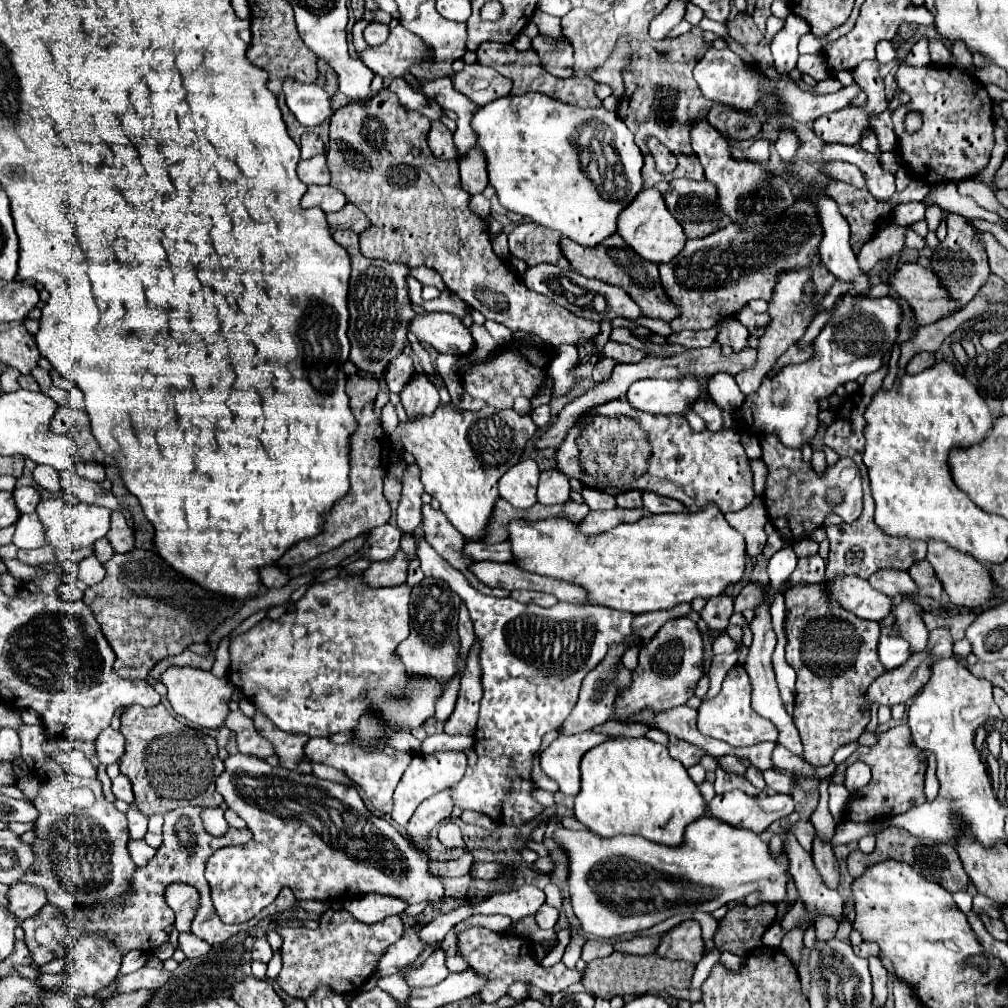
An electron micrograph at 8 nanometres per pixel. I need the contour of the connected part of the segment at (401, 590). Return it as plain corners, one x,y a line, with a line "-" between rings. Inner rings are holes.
350,576
350,578
332,578
324,584
312,584
306,594
296,602
296,610
292,614
284,614
282,618
278,620
270,620
270,618
264,618
260,620
254,628
238,634
232,644
230,644
230,670
228,670
228,682
232,682
234,686
242,688
242,692
248,696
248,700
254,702
254,706
258,710
262,710
280,730
284,732
304,732
308,734
310,738
314,736
330,736
330,734
336,734
336,732
350,732
354,730
354,726
358,724
358,718
362,716
362,710
366,710
368,706
376,708
376,710
382,710
382,714
386,714
386,718
398,718
398,722
402,722
402,726
406,726
408,730
420,726
426,718
434,716
434,704
436,700
440,698
440,690
438,690
438,682
420,682
416,678
406,678
406,672
402,670
402,664
400,662
394,662
394,650
396,646
408,638
410,633
410,586
402,584
402,586
394,586
394,588
370,588
362,582
360,576
-
292,634
306,634
304,638
292,638

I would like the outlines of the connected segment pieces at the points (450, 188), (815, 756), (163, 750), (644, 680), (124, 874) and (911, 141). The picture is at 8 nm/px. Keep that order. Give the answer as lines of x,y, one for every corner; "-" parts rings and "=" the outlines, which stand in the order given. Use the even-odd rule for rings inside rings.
386,88
374,94
368,102
348,102
330,118
330,142
328,142
328,168
332,172
332,186
344,192
346,200
358,206
370,220
370,228
360,232
360,250
366,258
382,258
388,262
400,262
410,268
428,266
440,272
446,288
462,298
468,306
478,310
488,320
496,320
512,332
534,334
540,340
560,346
576,344
578,338
594,338
600,332
600,324
580,318
570,310
558,306
550,298
528,290
506,268
506,262
492,252
488,224
470,212
470,194
460,186
460,172
456,160
436,160
426,144
430,120
400,104
398,96
=
812,584
812,586
794,586
792,590
784,592
786,598
786,660
796,670
796,702
794,702
794,724
800,732
804,744
804,758
814,766
826,766
832,762
832,756
838,748
856,742
858,736
864,732
870,714
862,710
866,702
862,700
862,690
870,686
880,674
884,674
884,666
878,662
876,646
878,646
878,628
868,628
868,622
842,610
834,600
826,594
826,584
-
822,606
828,606
830,612
822,612
=
164,704
154,708
128,706
120,722
120,732
126,738
126,754
120,762
120,772
130,778
136,796
134,802
142,814
152,816
184,806
218,808
224,802
216,792
216,778
222,774
224,764
218,758
218,746
212,736
182,724
=
676,618
666,622
656,636
644,644
640,650
638,666
632,678
632,690
626,694
618,694
616,712
620,716
630,716
650,706
654,710
668,710
680,704
686,704
688,698
694,696
694,686
702,678
704,668
704,642
702,634
694,620
=
74,774
50,778
34,798
34,806
40,812
34,826
36,862
30,872
26,872
24,882
42,886
48,894
48,902
68,916
74,914
76,906
102,904
116,894
126,892
130,874
136,870
126,848
126,842
130,840
128,822
114,804
106,802
98,780
84,780
-
80,786
88,786
96,794
96,804
88,810
78,810
70,798
70,792
=
906,58
900,60
898,72
896,72
896,84
902,92
906,92
910,96
908,104
900,104
894,112
892,112
892,122
894,122
894,134
898,138
898,152
904,158
904,164
908,168
908,172
928,184
942,184
942,182
954,182
954,180
968,180
972,178
976,172
984,170
990,162
990,152
994,146
994,102
986,90
986,86
982,82
978,82
974,76
964,74
962,70
954,68
954,66
910,66
906,62
-
910,108
918,108
922,112
922,128
916,134
906,134
902,120
904,114

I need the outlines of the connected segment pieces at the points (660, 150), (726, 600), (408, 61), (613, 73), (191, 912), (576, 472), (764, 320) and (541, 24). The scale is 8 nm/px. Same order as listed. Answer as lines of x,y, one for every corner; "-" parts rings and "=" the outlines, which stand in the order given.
649,142
647,144
649,151
655,159
656,168
663,174
672,172
677,164
676,157
668,150
667,147
659,142
=
722,592
706,600
706,606
700,612
710,630
724,630
728,626
730,614
732,614
732,596
728,592
=
398,24
382,46
360,52
360,58
382,78
400,78
408,74
414,64
428,64
432,60
432,52
422,38
414,36
410,30
402,30
=
620,42
616,46
616,54
606,62
602,64
598,70
594,70
592,78
596,82
602,82
602,84
610,84
612,86
612,94
620,100
624,96
624,84
622,84
622,76
620,76
620,70
626,66
626,56
630,54
630,46
628,42
=
174,882
166,888
166,902
176,914
176,930
178,932
188,932
190,924
198,912
200,904
200,892
192,888
190,884
180,884
=
576,425
568,430
564,442
556,451
556,468
568,476
568,478
579,480
583,485
588,484
588,486
597,487
599,484
597,479
584,473
578,461
579,450
576,439
581,434
583,427
583,425
=
744,306
736,316
748,328
750,336
756,336
756,338
760,338
764,334
766,324
770,322
770,316
768,314
758,314
752,308
748,308
748,306
=
540,12
540,16
532,16
532,22
538,26
540,34
554,36
554,38
560,38
560,36
562,36
560,18
554,18
554,16
546,14
546,12

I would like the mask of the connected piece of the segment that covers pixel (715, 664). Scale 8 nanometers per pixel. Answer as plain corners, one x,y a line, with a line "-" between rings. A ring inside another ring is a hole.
739,644
738,649
731,654
719,654
713,657
708,672
710,679
709,690
703,698
703,701
710,700
719,694
722,687
722,682
728,670
730,670
730,668
732,668
732,666
734,666
738,661
741,646
742,644

